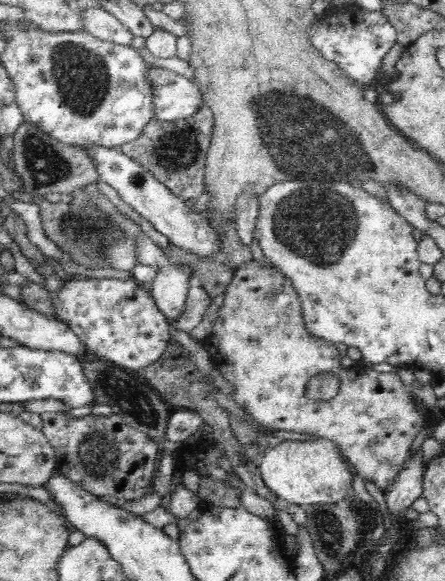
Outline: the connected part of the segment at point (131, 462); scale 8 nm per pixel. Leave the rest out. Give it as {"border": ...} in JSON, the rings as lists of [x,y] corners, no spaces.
{"border":[[[43,412],[41,421],[42,431],[56,451],[56,460],[59,461],[57,470],[72,483],[96,497],[109,496],[136,501],[147,494],[147,487],[152,480],[152,472],[156,464],[156,454],[158,454],[158,445],[149,434],[128,426],[115,412],[109,416],[91,413],[82,417],[73,417],[69,412]]]}

